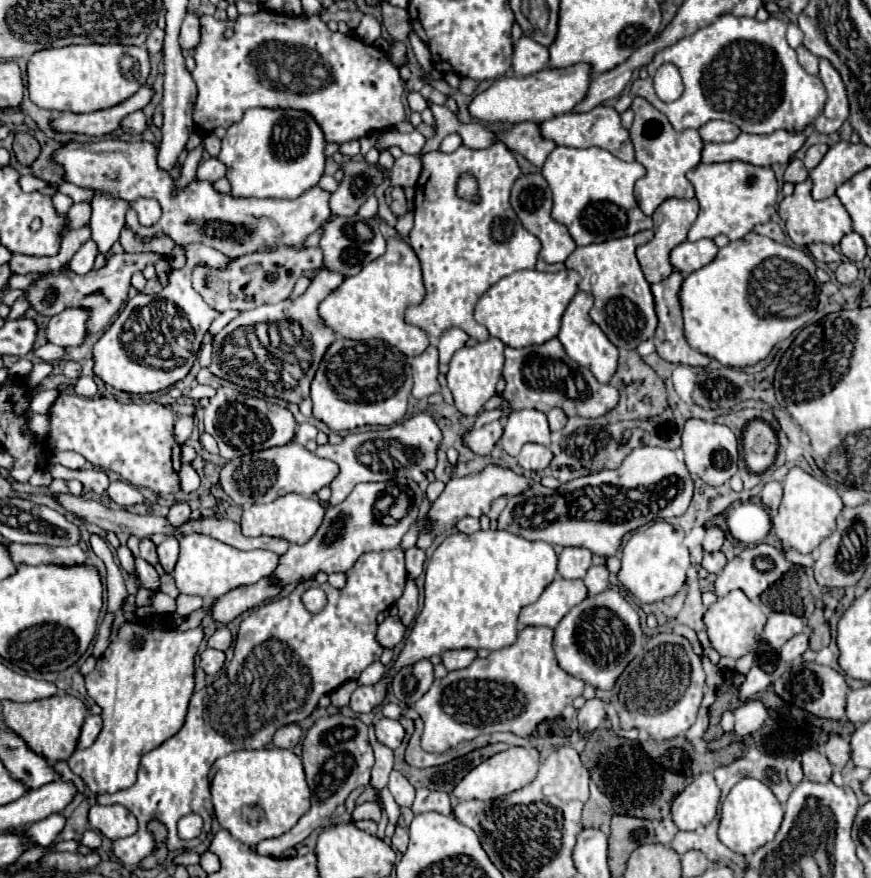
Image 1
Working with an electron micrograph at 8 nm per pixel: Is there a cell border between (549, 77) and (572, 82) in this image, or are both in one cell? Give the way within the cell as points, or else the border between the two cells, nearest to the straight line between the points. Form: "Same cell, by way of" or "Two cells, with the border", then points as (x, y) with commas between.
Same cell, by way of (561, 82)

